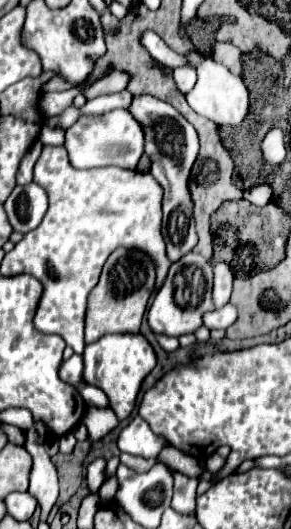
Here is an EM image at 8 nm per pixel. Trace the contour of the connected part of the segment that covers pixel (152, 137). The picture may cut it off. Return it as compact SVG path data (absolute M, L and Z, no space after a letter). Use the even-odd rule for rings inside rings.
M153 96L133 98L129 112L139 120L145 130L145 154L151 158L151 174L163 186L163 238L167 244L167 256L177 262L181 256L191 252L197 244L193 204L189 192L191 168L199 156L199 140L195 128L167 102Z

